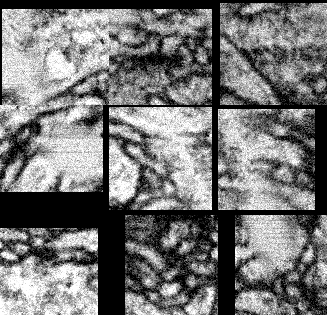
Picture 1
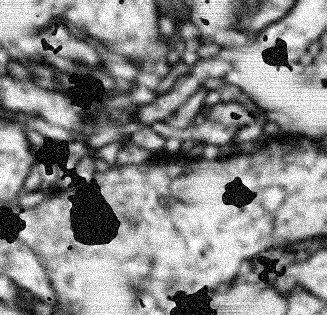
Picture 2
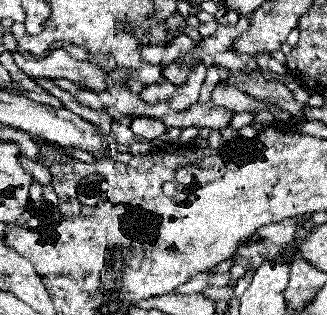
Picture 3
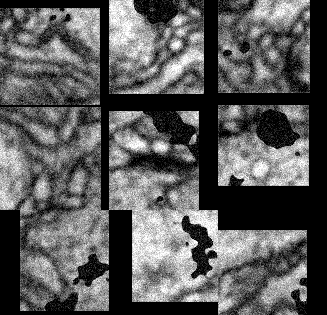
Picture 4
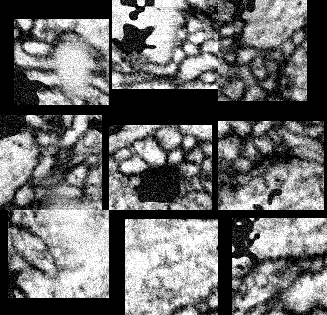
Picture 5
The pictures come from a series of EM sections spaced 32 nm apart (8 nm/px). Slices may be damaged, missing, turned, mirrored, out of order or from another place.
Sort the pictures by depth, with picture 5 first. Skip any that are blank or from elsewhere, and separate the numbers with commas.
5, 4, 2, 3, 1

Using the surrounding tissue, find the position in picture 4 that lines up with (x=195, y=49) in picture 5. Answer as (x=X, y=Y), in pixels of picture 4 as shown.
(x=181, y=44)

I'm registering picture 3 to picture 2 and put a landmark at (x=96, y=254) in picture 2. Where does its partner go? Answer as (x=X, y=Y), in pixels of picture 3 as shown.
(x=89, y=269)

